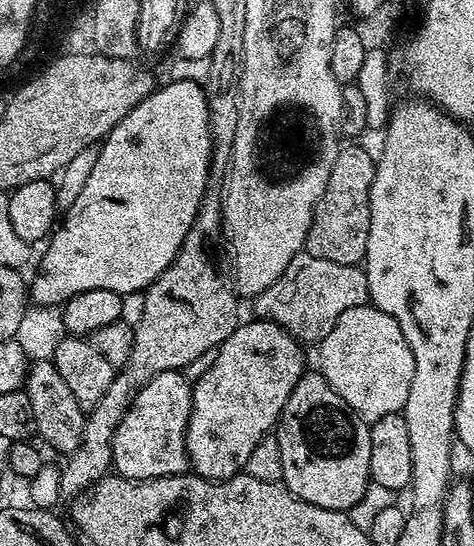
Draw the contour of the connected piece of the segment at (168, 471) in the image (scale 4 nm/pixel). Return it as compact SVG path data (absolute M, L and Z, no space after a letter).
M180 371L154 375L122 415L112 444L112 469L119 476L145 481L155 477L179 477L189 472L186 427L190 423L193 382L184 376Z

